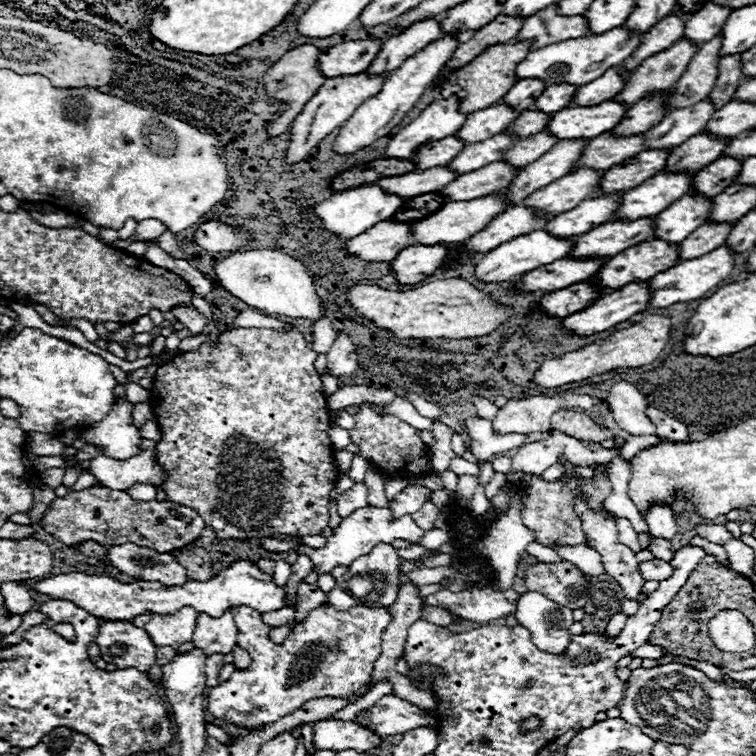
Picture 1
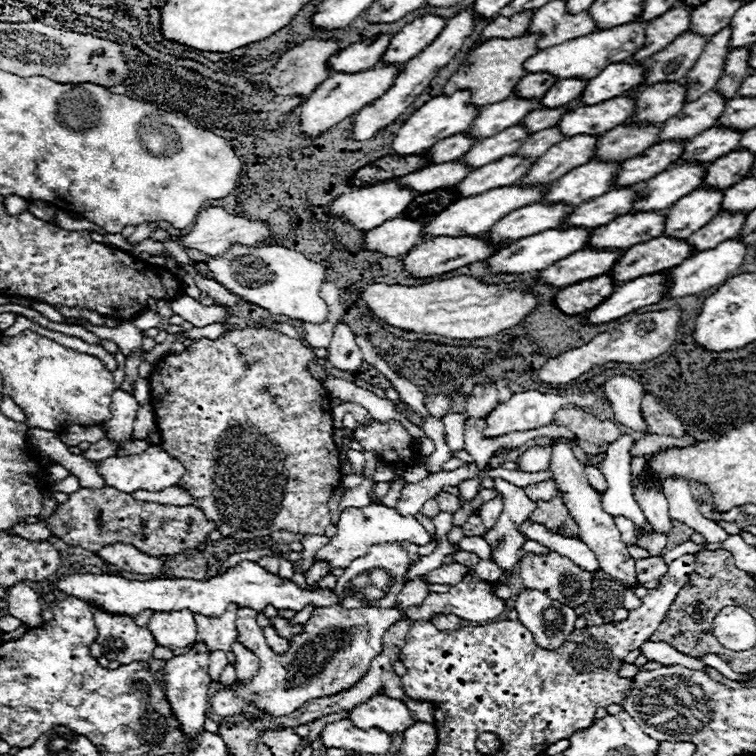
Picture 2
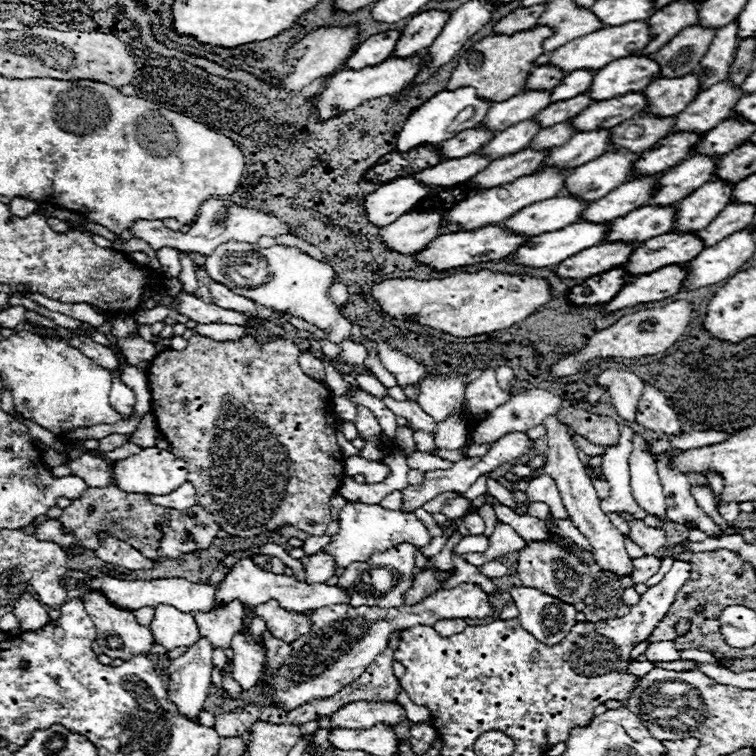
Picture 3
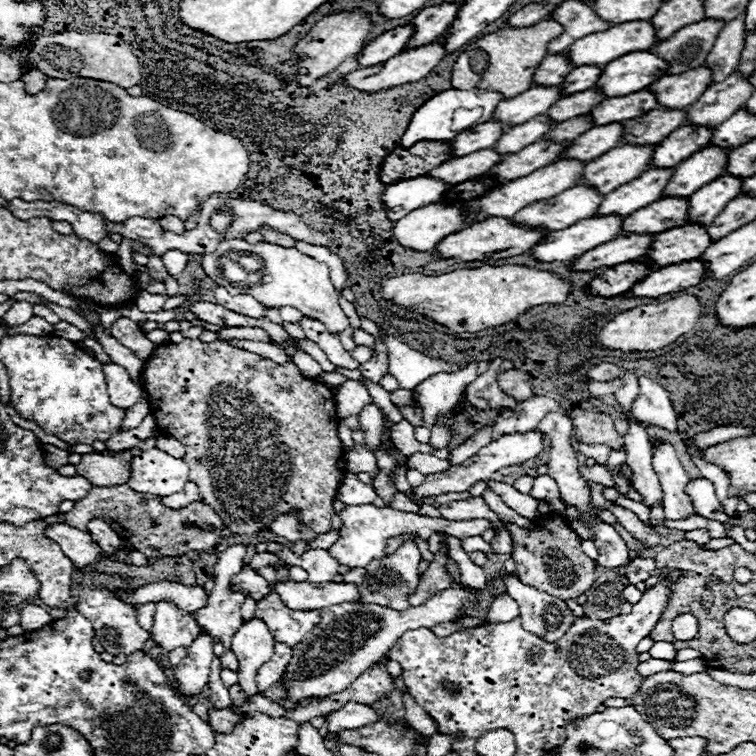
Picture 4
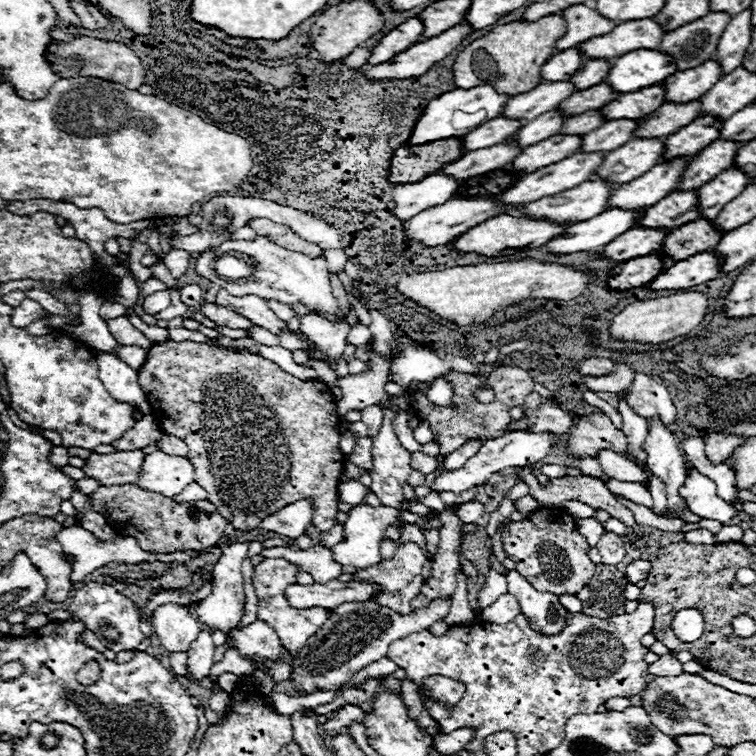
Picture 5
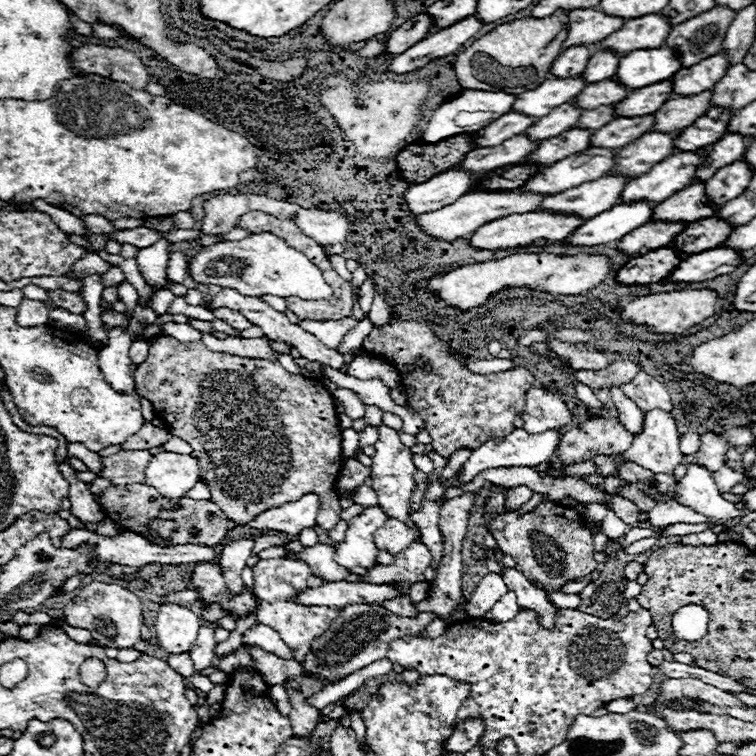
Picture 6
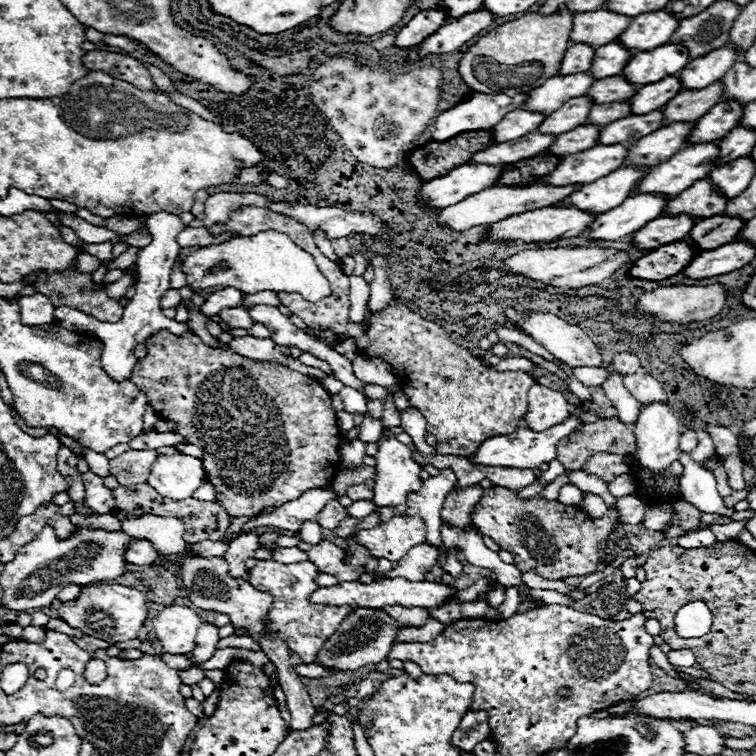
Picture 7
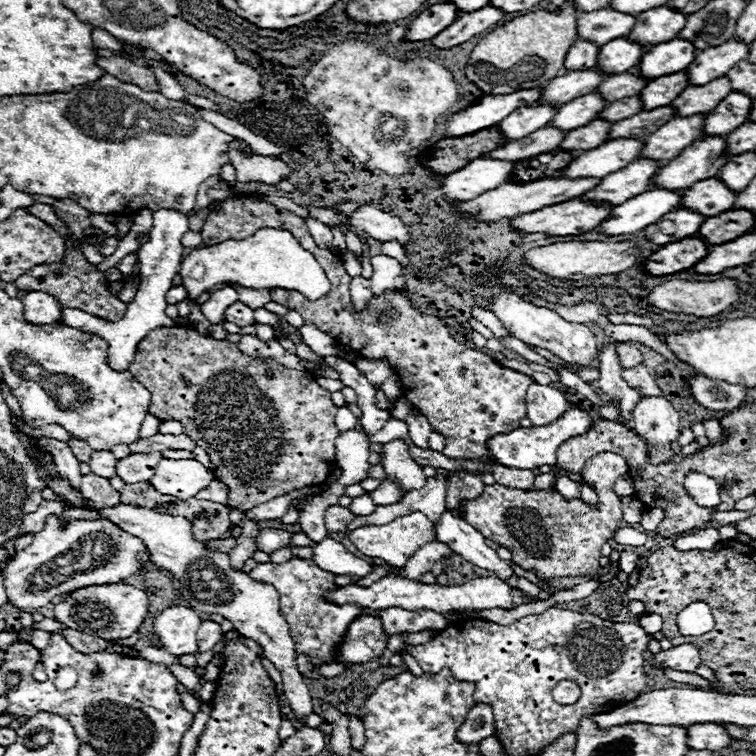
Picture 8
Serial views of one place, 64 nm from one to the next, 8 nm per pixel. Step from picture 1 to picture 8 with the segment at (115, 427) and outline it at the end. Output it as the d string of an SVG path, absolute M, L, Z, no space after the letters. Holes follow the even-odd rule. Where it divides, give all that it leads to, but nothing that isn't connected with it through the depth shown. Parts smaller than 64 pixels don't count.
M156 210L152 214L152 228L150 228L150 240L136 250L138 254L138 268L140 268L140 286L134 296L134 300L128 304L126 314L118 322L108 322L100 320L96 316L90 316L78 308L62 308L60 312L60 322L72 328L78 328L82 332L92 332L98 334L108 342L108 366L112 370L128 370L138 342L152 332L158 326L178 326L172 318L164 314L166 308L166 292L172 288L172 278L180 272L180 262L182 262L182 234L188 232L188 216L178 214L176 210Z

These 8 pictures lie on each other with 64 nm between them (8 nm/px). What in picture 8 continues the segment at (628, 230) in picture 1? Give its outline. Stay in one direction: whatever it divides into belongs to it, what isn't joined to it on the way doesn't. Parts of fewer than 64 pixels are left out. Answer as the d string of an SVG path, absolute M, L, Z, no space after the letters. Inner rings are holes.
M708 178L706 182L696 182L690 190L682 192L682 202L678 208L688 208L692 212L700 212L702 216L716 216L720 212L730 210L736 194L730 194L722 182L716 178Z

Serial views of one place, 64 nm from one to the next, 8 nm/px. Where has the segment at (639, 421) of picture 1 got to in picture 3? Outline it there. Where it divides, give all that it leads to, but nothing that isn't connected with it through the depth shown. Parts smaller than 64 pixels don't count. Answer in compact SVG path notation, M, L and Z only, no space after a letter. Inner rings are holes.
M602 370L598 376L598 384L610 388L610 400L618 412L618 416L626 422L636 422L636 408L642 396L642 380L624 370Z

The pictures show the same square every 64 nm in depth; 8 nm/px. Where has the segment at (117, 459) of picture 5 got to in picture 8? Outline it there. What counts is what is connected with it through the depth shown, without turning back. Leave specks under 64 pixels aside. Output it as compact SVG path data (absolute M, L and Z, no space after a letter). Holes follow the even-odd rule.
M160 452L152 454L128 454L126 458L120 458L116 462L116 474L126 482L126 484L136 484L136 482L148 482L154 474L154 466L162 460Z

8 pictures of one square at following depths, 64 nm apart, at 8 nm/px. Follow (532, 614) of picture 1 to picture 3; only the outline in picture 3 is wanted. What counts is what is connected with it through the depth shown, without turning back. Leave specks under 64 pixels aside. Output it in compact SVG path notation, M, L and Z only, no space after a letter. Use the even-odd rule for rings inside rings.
M512 588L510 596L518 608L518 620L524 630L536 636L538 642L554 646L566 638L576 624L576 608L536 588Z

